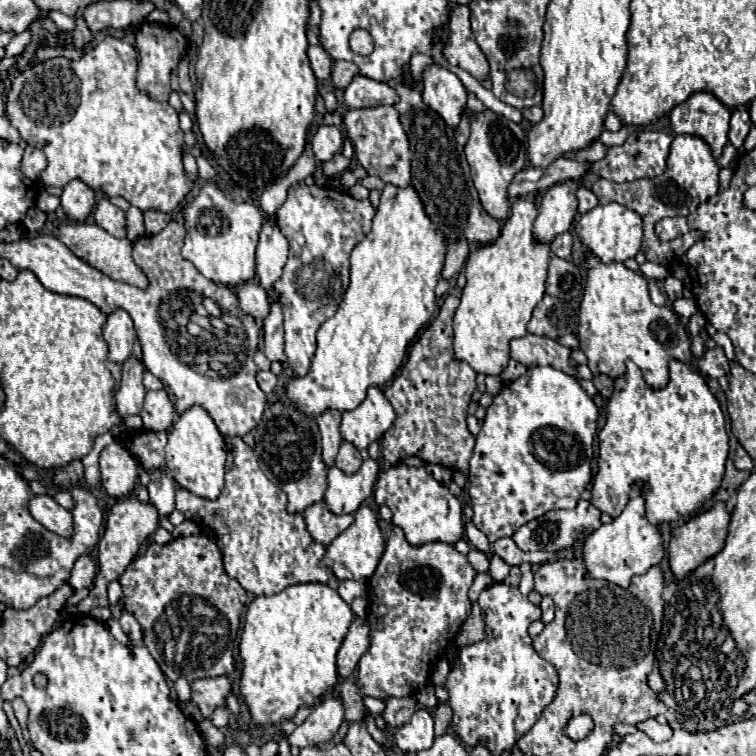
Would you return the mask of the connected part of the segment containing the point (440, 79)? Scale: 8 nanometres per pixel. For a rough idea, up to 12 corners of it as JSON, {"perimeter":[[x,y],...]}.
{"perimeter":[[432,64],[422,98],[458,128],[466,90],[456,74]]}

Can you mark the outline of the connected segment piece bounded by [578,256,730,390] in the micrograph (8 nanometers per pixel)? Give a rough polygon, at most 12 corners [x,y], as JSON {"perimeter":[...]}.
{"perimeter":[[594,256],[578,312],[592,374],[626,360],[660,390],[668,362],[728,376],[716,346],[696,358],[676,312],[648,282]]}

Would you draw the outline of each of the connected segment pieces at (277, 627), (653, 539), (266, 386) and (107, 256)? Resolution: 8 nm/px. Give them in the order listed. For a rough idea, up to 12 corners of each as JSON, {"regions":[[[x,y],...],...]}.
{"regions":[[[326,584],[258,596],[240,638],[250,726],[338,684],[350,606]],[[634,498],[582,548],[588,578],[628,588],[664,556]],[[258,372],[258,386],[268,394],[276,386],[276,376],[268,372]],[[64,222],[56,238],[112,280],[144,288],[132,242],[96,224]]]}

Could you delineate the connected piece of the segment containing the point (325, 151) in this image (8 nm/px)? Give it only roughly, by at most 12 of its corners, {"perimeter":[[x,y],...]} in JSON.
{"perimeter":[[320,126],[312,150],[326,162],[342,150],[342,132]]}

